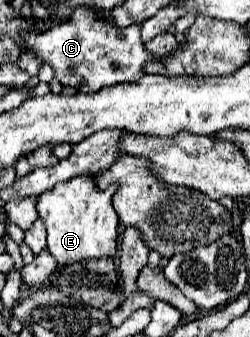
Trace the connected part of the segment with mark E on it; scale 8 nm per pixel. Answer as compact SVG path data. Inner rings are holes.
M78 176L40 196L38 212L48 232L48 252L56 258L58 268L116 256L118 216L110 202L114 190L114 186L108 190L98 190L92 176Z

